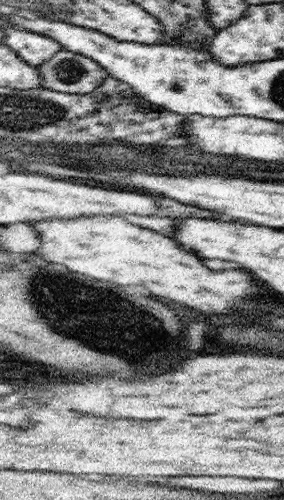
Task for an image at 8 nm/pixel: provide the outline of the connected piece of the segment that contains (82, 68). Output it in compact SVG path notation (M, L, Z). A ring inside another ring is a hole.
M63 48L38 67L42 85L62 95L88 94L107 79L108 73L96 61Z

